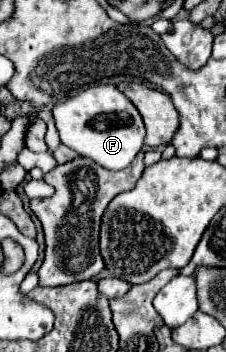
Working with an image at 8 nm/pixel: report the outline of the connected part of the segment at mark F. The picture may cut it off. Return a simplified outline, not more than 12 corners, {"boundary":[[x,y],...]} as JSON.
{"boundary":[[113,84],[53,107],[61,143],[105,169],[141,151],[143,119]]}

